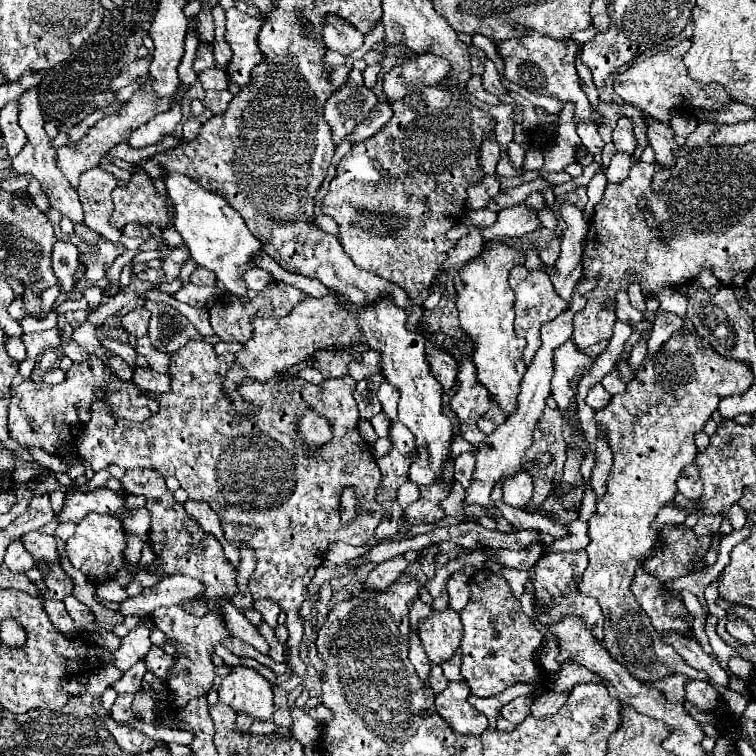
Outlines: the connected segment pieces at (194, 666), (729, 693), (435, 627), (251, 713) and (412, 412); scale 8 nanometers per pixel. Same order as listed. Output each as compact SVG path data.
M174 605L174 607L164 607L164 609L156 609L152 613L152 623L158 631L162 631L170 641L170 645L176 649L174 655L174 665L170 667L170 677L166 677L166 687L170 691L168 703L176 709L182 709L182 705L188 705L188 701L192 701L194 697L206 697L208 691L212 689L214 683L214 663L212 663L212 655L214 655L214 647L222 645L226 639L232 639L226 623L224 623L224 615L220 609L212 609L202 617L196 617L192 613L188 613L184 609L184 605Z
M718 689L718 691L720 691L720 693L722 693L722 697L726 699L726 703L728 703L730 711L732 711L734 715L742 715L742 713L744 713L746 703L748 703L748 699L746 699L744 695L740 695L740 693L732 691L732 689Z
M444 609L442 613L432 611L428 619L420 621L418 635L428 661L432 665L442 665L456 653L460 645L462 639L460 615L454 613L452 609Z
M234 667L218 687L220 701L236 713L246 713L252 719L268 721L274 715L270 683L250 667Z
M328 293L324 297L306 297L290 315L280 319L252 319L254 331L252 337L242 345L242 351L236 353L234 365L230 367L228 379L224 381L224 393L230 403L236 407L240 417L254 415L258 409L252 403L246 403L238 393L238 385L246 379L264 381L264 377L272 377L278 373L286 373L290 367L308 361L314 351L324 347L350 347L356 345L356 329L364 335L370 349L382 353L382 369L386 381L400 389L398 403L398 419L414 433L418 459L410 465L410 481L416 485L430 485L438 479L442 465L452 459L448 451L448 443L452 437L452 423L442 413L442 387L430 371L426 353L424 353L424 337L418 333L410 333L406 329L408 313L398 307L390 295L382 295L370 303L354 305L338 293Z

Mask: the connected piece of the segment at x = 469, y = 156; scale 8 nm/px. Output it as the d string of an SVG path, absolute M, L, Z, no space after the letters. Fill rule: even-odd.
M428 87L422 93L412 93L402 101L396 101L392 109L392 121L388 121L380 133L368 141L352 145L350 153L342 157L338 163L338 173L330 181L320 209L338 221L342 247L360 269L388 279L390 283L402 287L410 299L414 299L432 287L434 277L448 259L448 251L456 247L456 243L452 243L446 233L466 213L466 189L478 185L484 177L476 163L480 155L480 141L494 129L496 121L486 111L474 107L470 101L454 97L440 87ZM358 209L390 211L392 215L406 217L408 225L406 229L380 239L374 233L356 227Z

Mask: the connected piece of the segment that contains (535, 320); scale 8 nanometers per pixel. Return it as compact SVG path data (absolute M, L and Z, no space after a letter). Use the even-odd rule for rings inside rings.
M516 265L510 271L510 287L516 291L516 321L514 321L514 329L518 337L524 337L528 341L526 349L524 349L524 363L530 365L530 359L534 357L534 353L540 347L540 327L544 323L550 323L554 317L558 317L564 311L564 301L562 297L558 297L558 293L554 293L552 281L544 271L528 271L522 265Z

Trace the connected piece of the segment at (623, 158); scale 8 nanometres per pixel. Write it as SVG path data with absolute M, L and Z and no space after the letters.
M616 151L614 157L612 157L612 161L610 161L610 167L606 169L606 177L608 177L608 181L612 181L612 183L620 183L620 181L624 181L624 179L628 177L628 173L630 173L630 169L632 169L634 163L636 163L636 159L634 159L632 153Z

